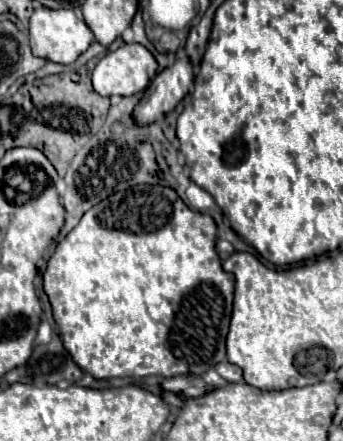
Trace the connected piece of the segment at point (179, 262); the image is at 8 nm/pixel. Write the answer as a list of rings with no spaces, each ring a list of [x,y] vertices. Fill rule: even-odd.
[[[140,184],[126,192],[112,194],[110,198],[102,200],[100,204],[92,206],[80,220],[80,224],[56,246],[56,252],[48,260],[48,268],[44,272],[44,292],[50,300],[54,320],[60,328],[60,338],[74,358],[74,362],[94,378],[146,378],[158,376],[172,378],[178,374],[194,374],[202,376],[206,370],[216,366],[218,362],[226,360],[226,334],[232,314],[232,296],[234,296],[234,276],[222,270],[220,258],[216,254],[216,224],[208,214],[190,210],[180,196],[166,186],[148,186]]]

